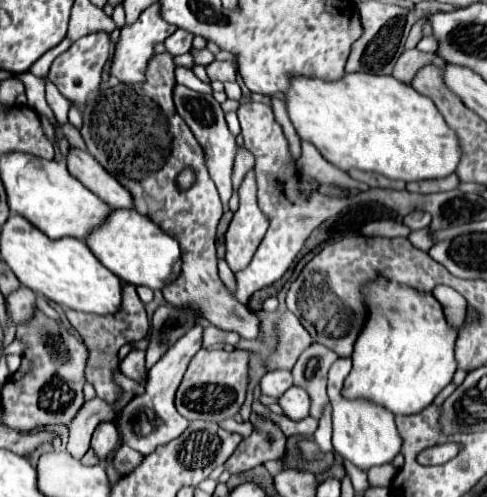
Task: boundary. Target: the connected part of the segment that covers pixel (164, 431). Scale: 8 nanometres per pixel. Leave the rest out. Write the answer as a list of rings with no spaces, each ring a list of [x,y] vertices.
[[[202,325],[192,327],[192,331],[188,331],[174,347],[170,347],[166,351],[166,355],[148,371],[148,381],[146,381],[144,393],[136,395],[118,413],[114,425],[120,433],[122,445],[128,445],[130,449],[134,449],[142,455],[150,455],[158,445],[164,445],[170,439],[176,439],[176,435],[180,435],[188,427],[188,421],[184,417],[180,417],[180,413],[174,407],[174,393],[180,385],[180,379],[182,379],[192,355],[196,355],[196,351],[200,349],[202,329],[204,329]]]

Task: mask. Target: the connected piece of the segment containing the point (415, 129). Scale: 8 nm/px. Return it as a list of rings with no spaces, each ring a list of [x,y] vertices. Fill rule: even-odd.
[[[346,73],[336,83],[294,79],[286,91],[288,115],[300,135],[342,171],[360,169],[400,181],[444,179],[460,163],[462,147],[436,103],[392,75]]]

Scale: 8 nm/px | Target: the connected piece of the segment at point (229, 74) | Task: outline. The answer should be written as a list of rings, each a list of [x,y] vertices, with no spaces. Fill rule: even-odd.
[[[214,61],[208,69],[210,79],[220,79],[220,81],[234,81],[238,77],[238,61]]]

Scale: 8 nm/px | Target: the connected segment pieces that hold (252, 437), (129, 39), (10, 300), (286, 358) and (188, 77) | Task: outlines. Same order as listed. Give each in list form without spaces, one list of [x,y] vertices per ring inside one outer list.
[[[250,415],[252,433],[244,437],[244,441],[236,447],[234,455],[226,461],[226,469],[230,473],[242,473],[256,465],[262,465],[270,459],[282,459],[284,457],[284,445],[286,435],[282,429],[268,417]]]
[[[150,5],[136,23],[132,25],[124,25],[120,31],[120,39],[116,43],[116,53],[114,53],[114,71],[110,67],[110,75],[118,77],[120,83],[132,85],[132,83],[144,83],[146,81],[146,69],[150,59],[156,55],[154,47],[156,43],[164,43],[172,33],[176,31],[174,25],[164,23],[164,19],[160,19],[160,15],[156,15],[156,5]]]
[[[20,287],[18,291],[14,291],[12,295],[6,297],[6,303],[8,303],[12,323],[18,327],[32,319],[32,313],[36,307],[36,293],[28,287]]]
[[[286,311],[278,323],[280,327],[280,345],[274,357],[270,359],[270,369],[292,369],[300,353],[312,343],[308,331],[300,325],[298,317]]]
[[[178,67],[176,69],[176,81],[180,83],[180,85],[188,85],[190,89],[194,89],[194,91],[200,91],[200,93],[211,94],[212,87],[207,83],[202,83],[196,75],[194,75],[194,71],[192,69],[186,69],[186,67]]]

